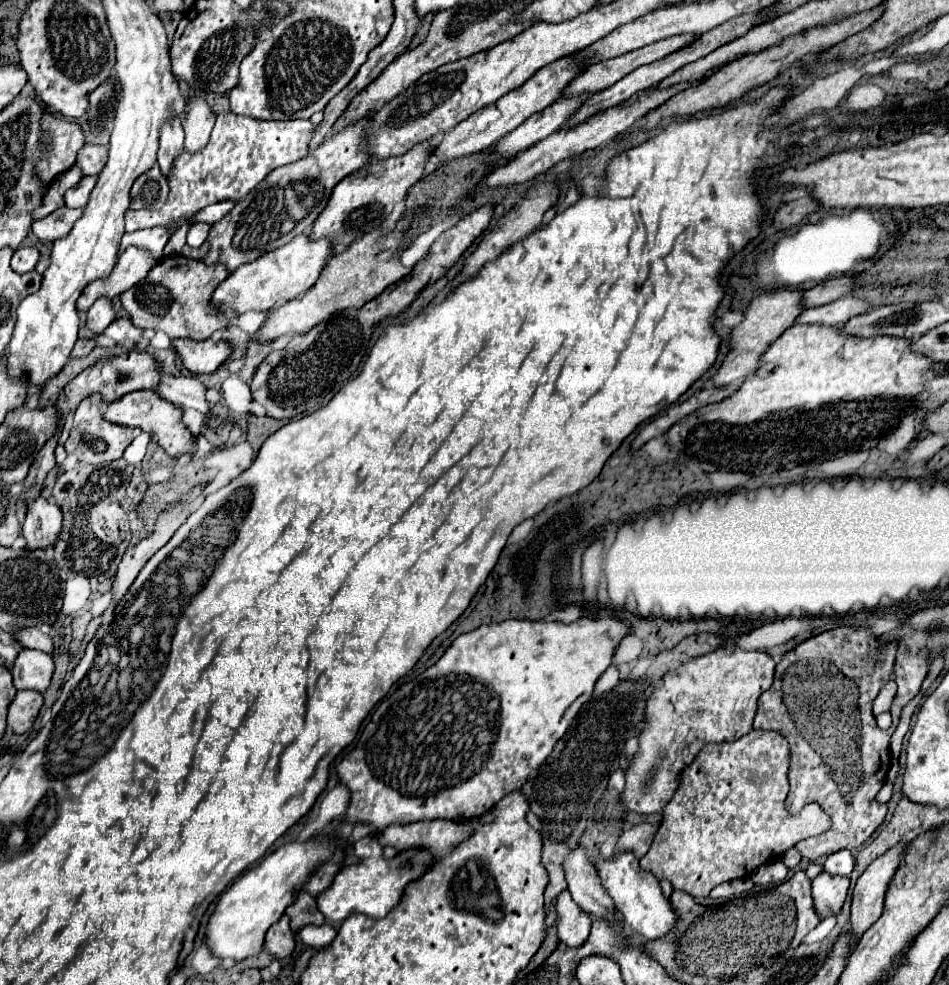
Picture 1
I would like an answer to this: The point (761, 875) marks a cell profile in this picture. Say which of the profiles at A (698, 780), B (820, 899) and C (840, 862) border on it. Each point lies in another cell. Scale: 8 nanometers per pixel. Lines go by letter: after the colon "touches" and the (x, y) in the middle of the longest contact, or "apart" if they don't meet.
A: touches (764, 863)
B: apart
C: apart

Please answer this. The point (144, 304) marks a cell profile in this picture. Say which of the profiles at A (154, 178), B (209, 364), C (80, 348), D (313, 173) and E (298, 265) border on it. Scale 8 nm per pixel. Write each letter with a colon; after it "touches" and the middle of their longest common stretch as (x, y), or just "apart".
A: apart
B: touches (191, 339)
C: apart
D: touches (216, 263)
E: touches (212, 294)

